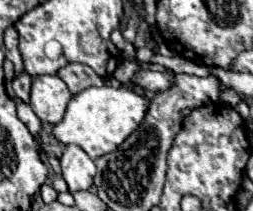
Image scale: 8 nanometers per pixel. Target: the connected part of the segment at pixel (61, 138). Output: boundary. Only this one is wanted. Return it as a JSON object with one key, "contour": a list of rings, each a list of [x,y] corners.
{"contour":[[[103,85],[103,87],[87,87],[85,91],[71,97],[69,107],[61,123],[53,125],[53,137],[63,145],[77,145],[81,147],[91,159],[107,155],[115,151],[143,121],[149,101],[133,91],[127,85],[119,89]]]}

